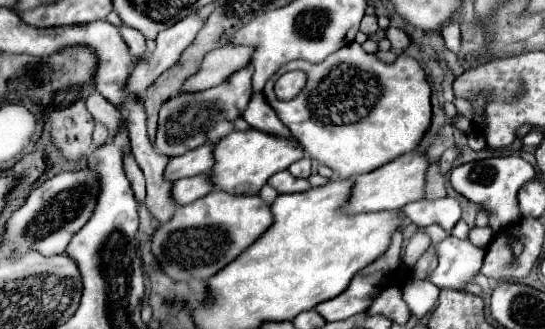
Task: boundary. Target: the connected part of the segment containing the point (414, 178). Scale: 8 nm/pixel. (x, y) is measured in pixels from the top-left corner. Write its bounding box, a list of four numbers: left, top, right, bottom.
[345,150,429,214]

